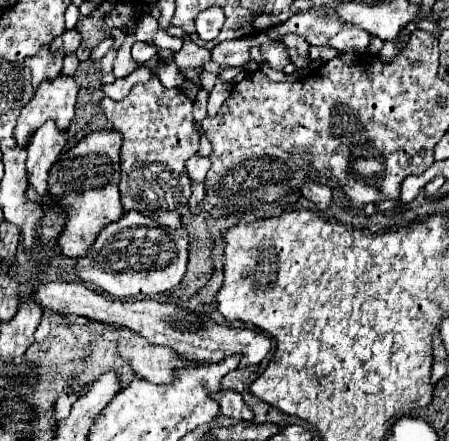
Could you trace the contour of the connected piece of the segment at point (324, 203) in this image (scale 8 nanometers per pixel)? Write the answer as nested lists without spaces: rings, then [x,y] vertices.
[[[309,184],[301,190],[301,194],[311,200],[319,212],[327,212],[329,206],[331,206],[331,200],[333,200],[333,194],[331,194],[331,188],[329,186],[315,186],[315,184]]]

